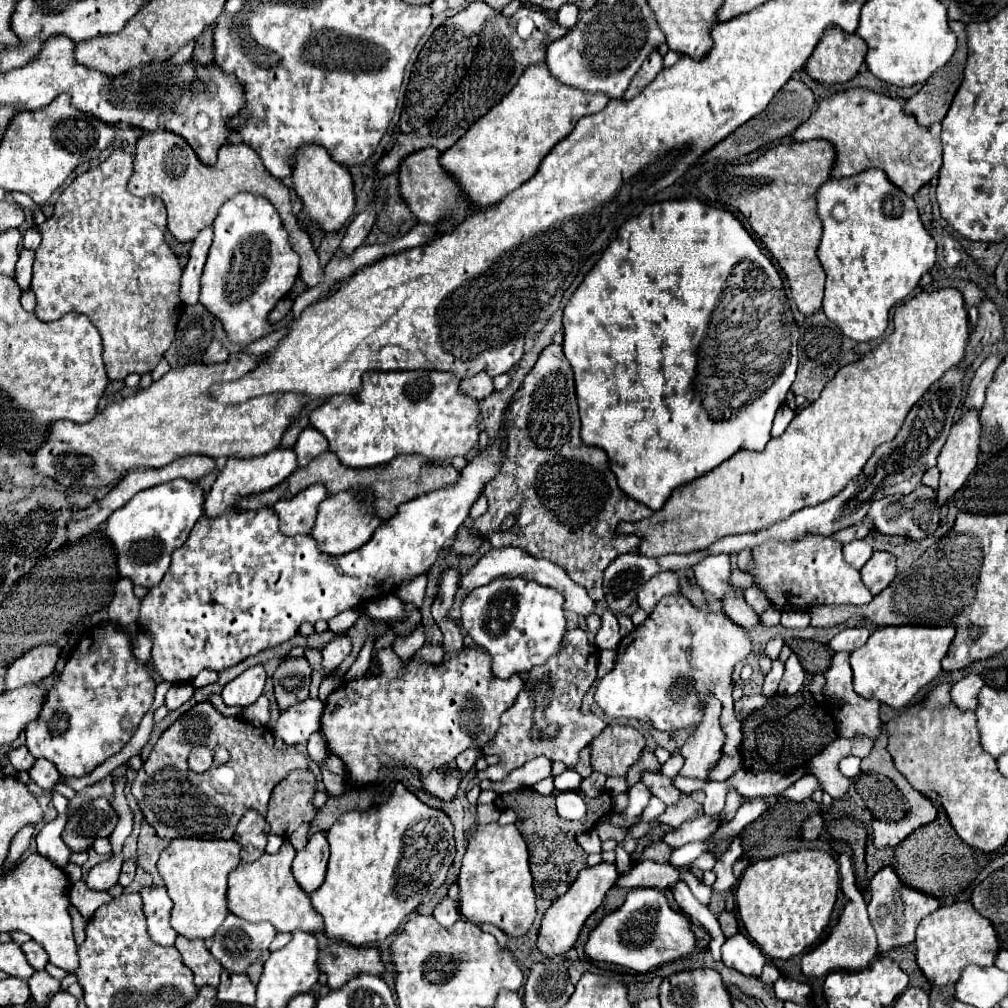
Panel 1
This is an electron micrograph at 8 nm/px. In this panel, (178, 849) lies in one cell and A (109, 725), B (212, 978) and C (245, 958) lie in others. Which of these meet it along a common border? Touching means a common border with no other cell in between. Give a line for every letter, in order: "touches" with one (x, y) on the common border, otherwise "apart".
A: apart
B: touches (191, 939)
C: touches (221, 924)

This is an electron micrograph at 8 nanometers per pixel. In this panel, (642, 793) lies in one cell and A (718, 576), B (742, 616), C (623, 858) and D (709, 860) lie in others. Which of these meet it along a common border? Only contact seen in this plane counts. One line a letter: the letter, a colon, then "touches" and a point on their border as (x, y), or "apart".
A: apart
B: apart
C: apart
D: apart

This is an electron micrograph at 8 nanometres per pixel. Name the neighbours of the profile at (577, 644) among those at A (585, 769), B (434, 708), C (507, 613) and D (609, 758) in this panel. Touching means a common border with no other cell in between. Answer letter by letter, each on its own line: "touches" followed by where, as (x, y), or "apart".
A: touches (579, 755)
B: touches (504, 712)
C: touches (549, 658)
D: touches (599, 734)

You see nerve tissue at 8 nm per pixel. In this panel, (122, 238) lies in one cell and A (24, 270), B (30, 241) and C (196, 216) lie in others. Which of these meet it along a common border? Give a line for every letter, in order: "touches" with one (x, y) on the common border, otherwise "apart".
A: touches (32, 268)
B: touches (40, 236)
C: touches (147, 195)

